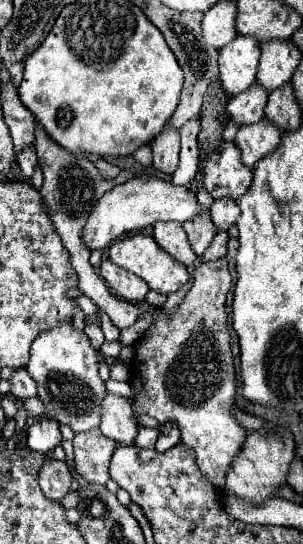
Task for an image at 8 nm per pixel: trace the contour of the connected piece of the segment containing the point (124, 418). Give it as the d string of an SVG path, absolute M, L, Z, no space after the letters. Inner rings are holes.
M107 393L101 405L101 433L119 445L131 445L137 435L137 419L125 397Z

